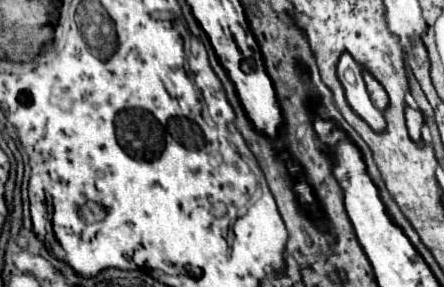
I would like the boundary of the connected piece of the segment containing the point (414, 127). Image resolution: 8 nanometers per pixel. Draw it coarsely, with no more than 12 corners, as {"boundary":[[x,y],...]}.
{"boundary":[[406,105],[406,127],[414,143],[422,141],[424,113]]}

